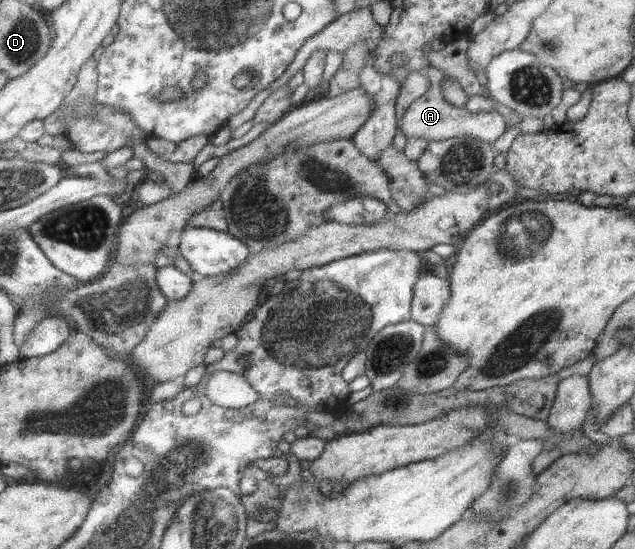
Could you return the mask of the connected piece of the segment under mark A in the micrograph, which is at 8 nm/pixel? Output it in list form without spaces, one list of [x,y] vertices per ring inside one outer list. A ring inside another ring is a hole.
[[[429,65],[426,76],[429,80],[428,90],[407,106],[407,110],[395,124],[397,130],[401,131],[407,139],[424,137],[428,142],[434,142],[454,138],[454,136],[469,136],[491,144],[504,133],[506,120],[502,114],[498,114],[493,109],[481,112],[469,112],[465,107],[455,109],[444,100],[440,92],[440,82],[444,77],[442,71]]]

